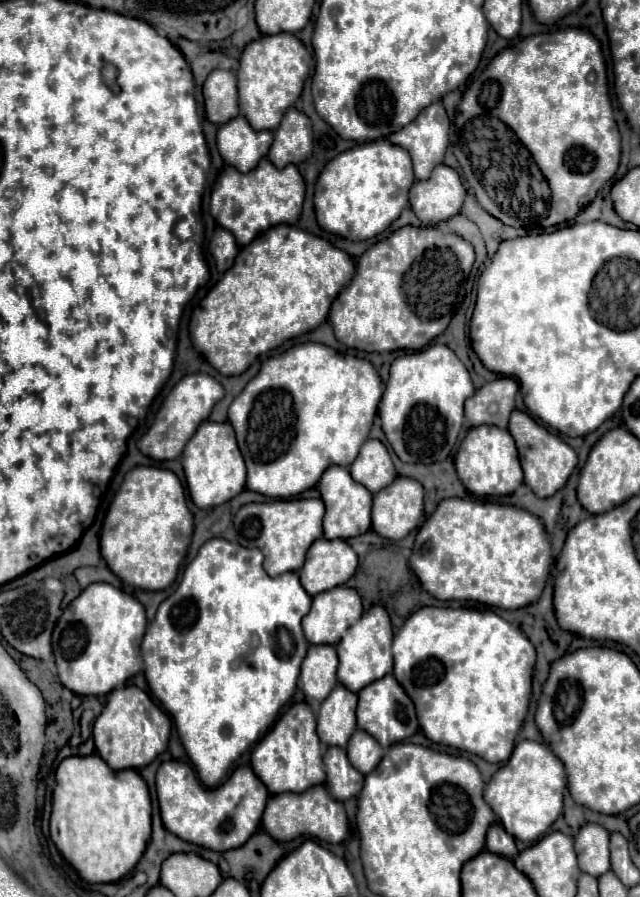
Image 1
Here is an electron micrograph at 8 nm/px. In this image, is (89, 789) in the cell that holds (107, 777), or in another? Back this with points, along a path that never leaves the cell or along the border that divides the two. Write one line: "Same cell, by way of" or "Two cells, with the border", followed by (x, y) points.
Same cell, by way of (99, 786)

